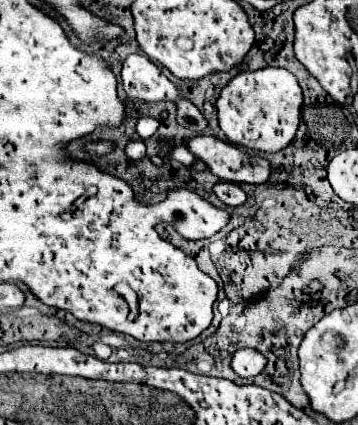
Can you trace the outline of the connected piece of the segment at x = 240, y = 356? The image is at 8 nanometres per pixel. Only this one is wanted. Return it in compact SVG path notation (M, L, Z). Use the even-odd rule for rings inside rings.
M242 348L232 358L232 368L242 378L254 378L256 374L264 372L264 366L266 366L266 358L252 348Z

